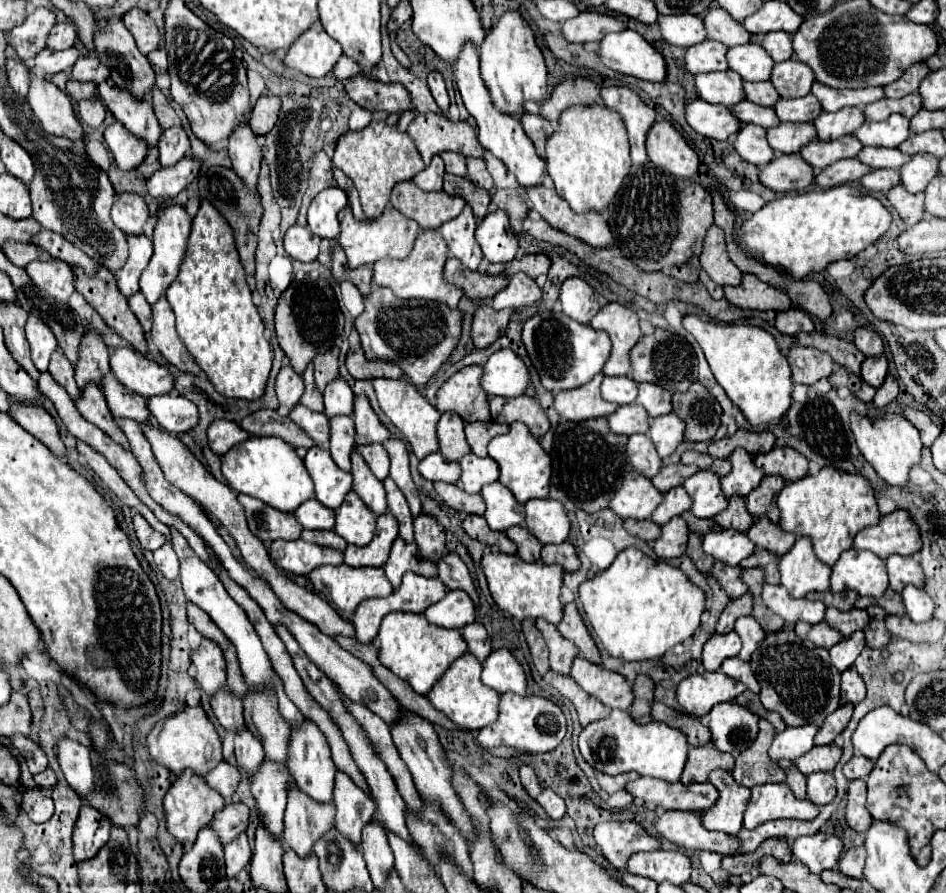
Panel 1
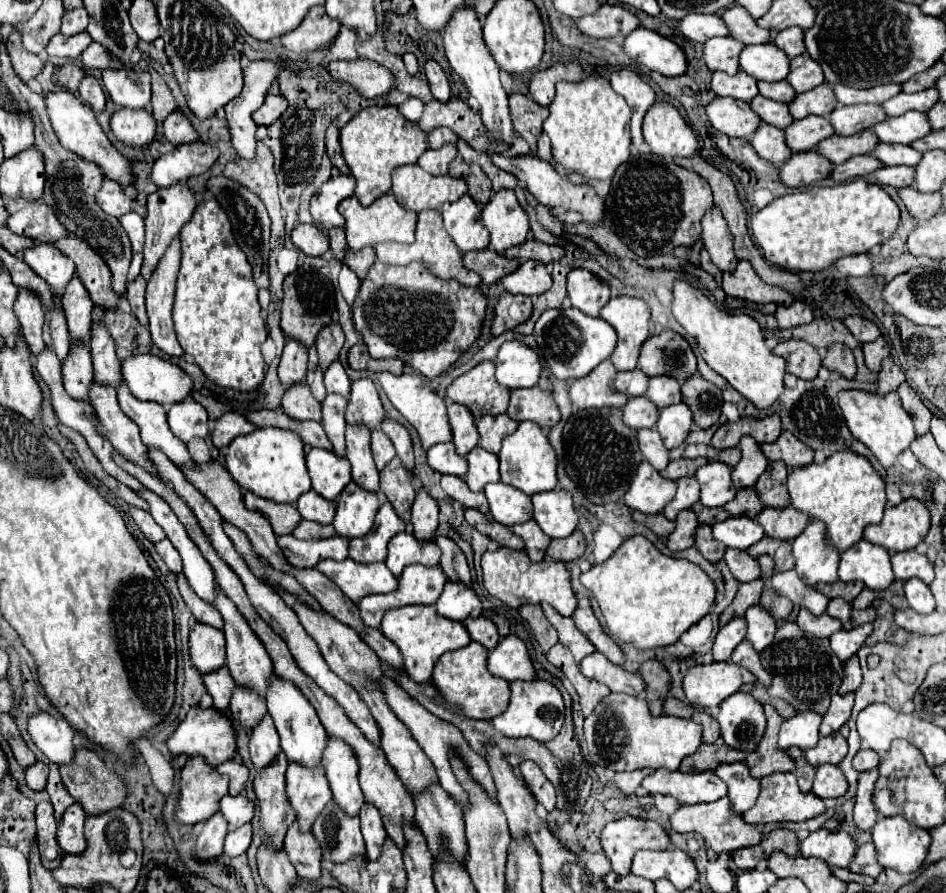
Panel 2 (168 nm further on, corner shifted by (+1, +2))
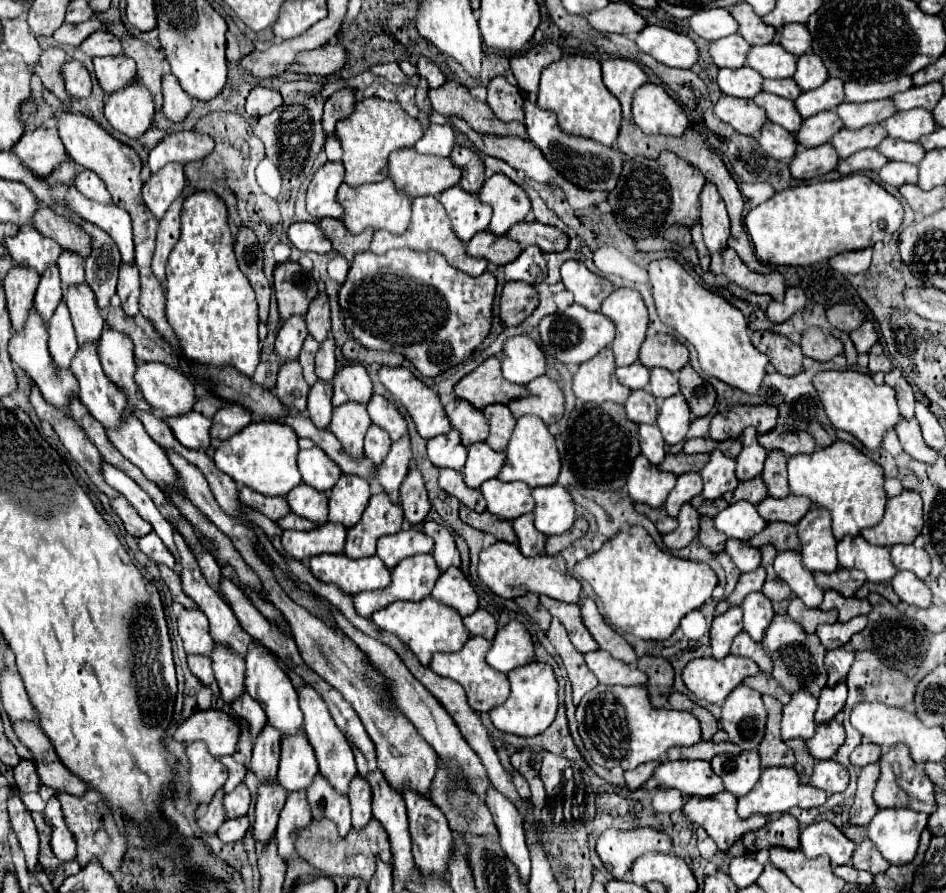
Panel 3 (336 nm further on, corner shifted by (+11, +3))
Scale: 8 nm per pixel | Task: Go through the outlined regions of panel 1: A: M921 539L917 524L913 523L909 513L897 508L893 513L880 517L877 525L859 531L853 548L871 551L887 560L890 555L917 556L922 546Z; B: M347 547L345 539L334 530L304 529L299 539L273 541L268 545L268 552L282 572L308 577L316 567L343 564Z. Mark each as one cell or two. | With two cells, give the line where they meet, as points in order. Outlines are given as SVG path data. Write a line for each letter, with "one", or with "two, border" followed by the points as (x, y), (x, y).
A: one
B: two, border (300, 538), (302, 537), (307, 541), (334, 548), (342, 553)

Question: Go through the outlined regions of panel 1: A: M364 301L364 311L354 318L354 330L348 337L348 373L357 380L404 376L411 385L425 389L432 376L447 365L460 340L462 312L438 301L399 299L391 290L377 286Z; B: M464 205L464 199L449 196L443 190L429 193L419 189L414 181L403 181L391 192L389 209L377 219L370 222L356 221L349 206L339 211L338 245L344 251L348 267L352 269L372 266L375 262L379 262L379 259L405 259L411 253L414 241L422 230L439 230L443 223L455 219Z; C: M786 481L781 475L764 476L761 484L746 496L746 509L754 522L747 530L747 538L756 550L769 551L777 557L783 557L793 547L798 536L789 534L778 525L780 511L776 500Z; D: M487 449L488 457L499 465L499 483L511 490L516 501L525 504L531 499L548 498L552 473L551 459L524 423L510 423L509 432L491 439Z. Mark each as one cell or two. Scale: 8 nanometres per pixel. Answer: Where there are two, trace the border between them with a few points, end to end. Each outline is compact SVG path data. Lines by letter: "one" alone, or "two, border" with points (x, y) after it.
A: two, border (354, 330), (357, 331), (363, 354), (367, 359), (394, 362), (400, 368), (402, 375)
B: two, border (389, 208), (398, 210), (414, 220), (421, 230)
C: two, border (754, 520), (765, 517), (777, 524)
D: one

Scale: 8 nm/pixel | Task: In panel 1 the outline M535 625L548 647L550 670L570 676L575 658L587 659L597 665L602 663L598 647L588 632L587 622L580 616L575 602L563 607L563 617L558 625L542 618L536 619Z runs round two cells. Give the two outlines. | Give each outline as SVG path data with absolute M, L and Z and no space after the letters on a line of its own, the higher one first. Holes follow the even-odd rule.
M575 602L563 607L563 617L556 627L564 639L577 646L578 658L587 659L597 665L602 663L598 647L588 632L587 622L580 616Z
M536 619L535 625L548 647L550 670L570 676L571 666L575 658L578 658L577 646L564 639L557 627L546 619Z

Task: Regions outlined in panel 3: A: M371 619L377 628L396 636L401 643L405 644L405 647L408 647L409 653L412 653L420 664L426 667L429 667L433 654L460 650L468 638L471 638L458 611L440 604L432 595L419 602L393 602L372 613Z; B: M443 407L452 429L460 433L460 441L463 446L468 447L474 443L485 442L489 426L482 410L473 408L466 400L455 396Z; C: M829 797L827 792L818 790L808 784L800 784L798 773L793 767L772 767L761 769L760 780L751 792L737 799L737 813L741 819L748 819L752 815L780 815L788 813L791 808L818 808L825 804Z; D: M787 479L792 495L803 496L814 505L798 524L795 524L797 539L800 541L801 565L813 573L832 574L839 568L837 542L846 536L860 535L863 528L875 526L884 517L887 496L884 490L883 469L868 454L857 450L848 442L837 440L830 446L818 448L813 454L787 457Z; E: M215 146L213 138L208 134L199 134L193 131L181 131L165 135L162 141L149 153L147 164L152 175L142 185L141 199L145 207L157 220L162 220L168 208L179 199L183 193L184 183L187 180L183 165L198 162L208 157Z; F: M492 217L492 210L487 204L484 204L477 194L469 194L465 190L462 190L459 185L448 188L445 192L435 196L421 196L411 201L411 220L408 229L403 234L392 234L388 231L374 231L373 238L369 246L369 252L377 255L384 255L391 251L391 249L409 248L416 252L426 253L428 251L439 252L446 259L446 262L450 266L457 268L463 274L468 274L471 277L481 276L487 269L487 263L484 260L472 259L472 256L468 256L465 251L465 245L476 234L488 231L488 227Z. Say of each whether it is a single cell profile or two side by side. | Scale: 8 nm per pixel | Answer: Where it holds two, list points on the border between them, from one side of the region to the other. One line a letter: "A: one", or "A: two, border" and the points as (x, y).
A: one
B: one
C: one
D: two, border (814, 506), (823, 507), (828, 512), (831, 519), (831, 534), (837, 541)
E: two, border (182, 165), (177, 162), (169, 162), (152, 174)
F: two, border (438, 197), (437, 200), (447, 216), (451, 231), (465, 244)

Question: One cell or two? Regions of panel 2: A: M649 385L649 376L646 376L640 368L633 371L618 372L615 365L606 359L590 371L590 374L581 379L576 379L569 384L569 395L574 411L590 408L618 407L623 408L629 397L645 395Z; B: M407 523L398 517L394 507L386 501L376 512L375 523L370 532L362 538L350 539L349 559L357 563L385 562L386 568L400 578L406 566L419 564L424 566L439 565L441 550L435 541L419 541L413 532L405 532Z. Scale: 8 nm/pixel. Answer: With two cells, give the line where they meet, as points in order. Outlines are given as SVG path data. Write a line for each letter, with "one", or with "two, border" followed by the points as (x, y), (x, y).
A: two, border (618, 372), (614, 377), (613, 386), (628, 397)
B: two, border (404, 532), (398, 532), (387, 543), (385, 561)

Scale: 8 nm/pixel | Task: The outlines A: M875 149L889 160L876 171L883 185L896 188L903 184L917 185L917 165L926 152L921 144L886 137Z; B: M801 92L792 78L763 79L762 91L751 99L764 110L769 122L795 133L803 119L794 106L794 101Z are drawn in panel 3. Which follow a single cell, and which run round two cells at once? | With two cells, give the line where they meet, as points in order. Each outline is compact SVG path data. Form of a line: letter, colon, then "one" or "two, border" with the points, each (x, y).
A: two, border (889, 161), (907, 161), (916, 165)
B: two, border (762, 91), (775, 93), (793, 101)

